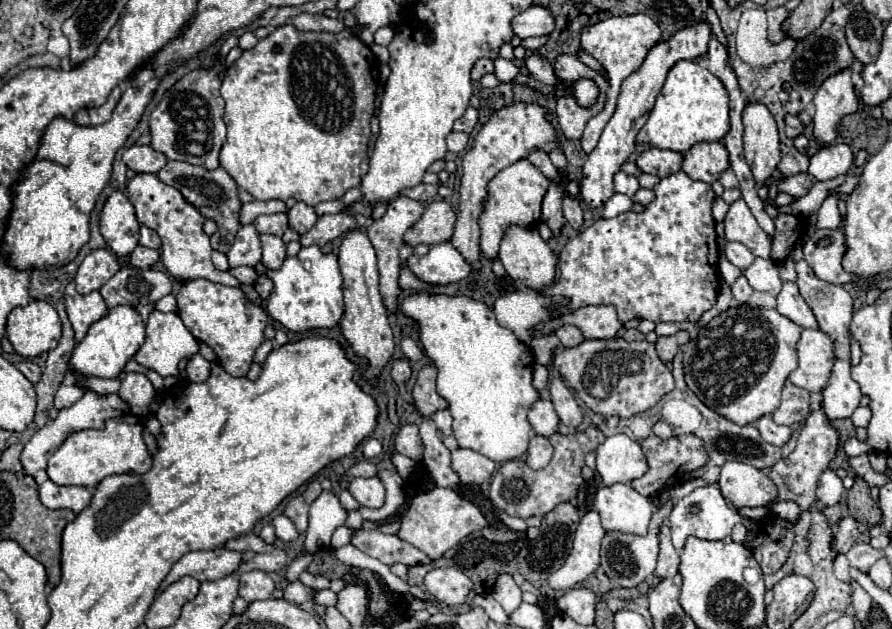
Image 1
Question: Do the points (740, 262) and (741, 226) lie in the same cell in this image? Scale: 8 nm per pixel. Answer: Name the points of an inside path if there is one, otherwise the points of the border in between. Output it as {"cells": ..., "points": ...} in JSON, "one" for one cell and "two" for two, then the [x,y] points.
{"cells":"two","points":[[724,242],[740,242],[740,244],[744,244],[744,246],[747,246],[752,251],[752,254],[754,254],[755,257]]}

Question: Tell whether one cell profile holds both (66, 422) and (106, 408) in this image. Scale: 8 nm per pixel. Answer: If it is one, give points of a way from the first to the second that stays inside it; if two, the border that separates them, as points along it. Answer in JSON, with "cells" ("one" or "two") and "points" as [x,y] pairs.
{"cells":"one","points":[[105,405]]}

